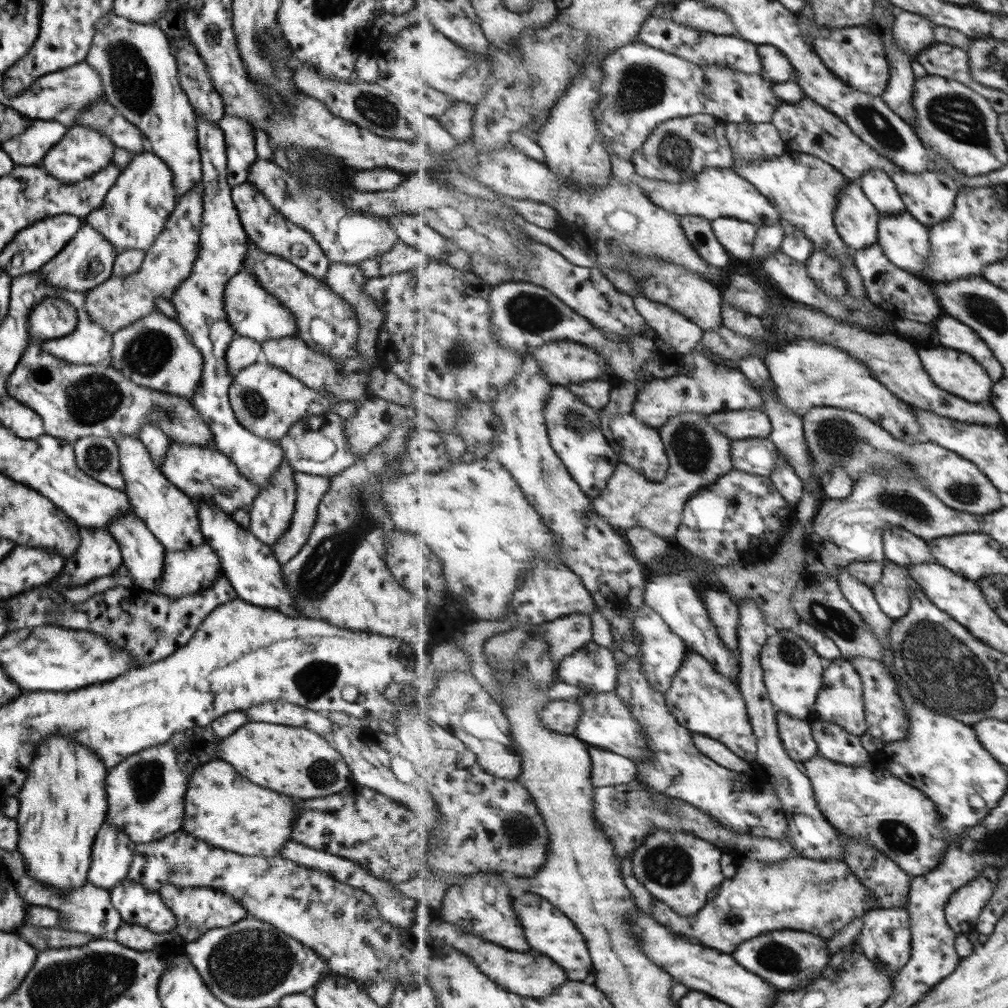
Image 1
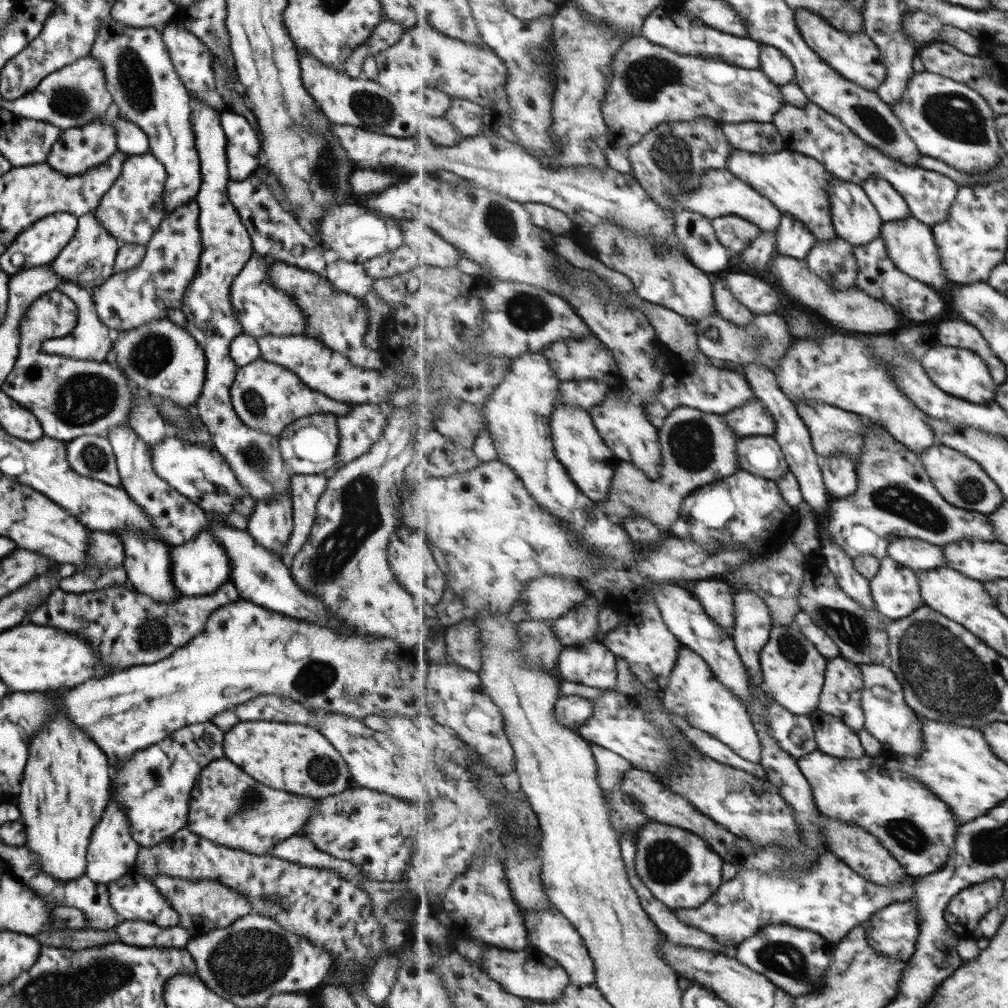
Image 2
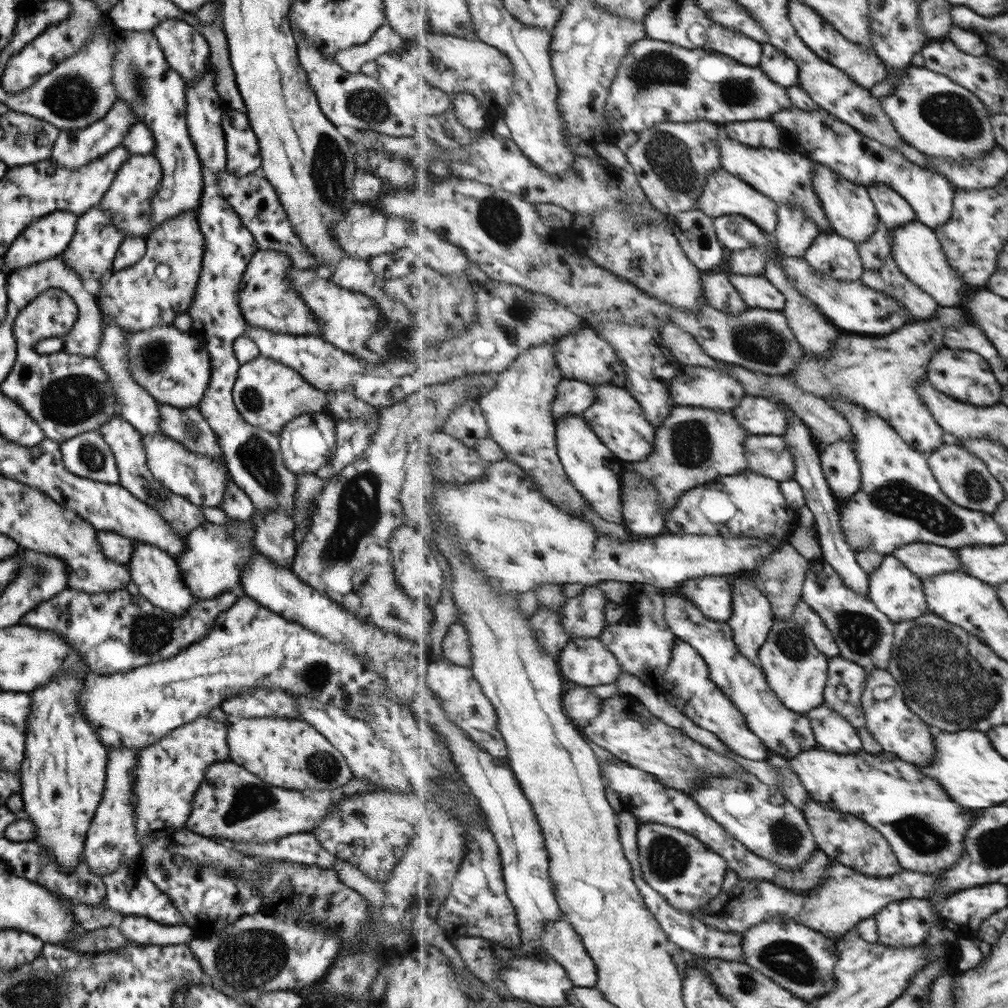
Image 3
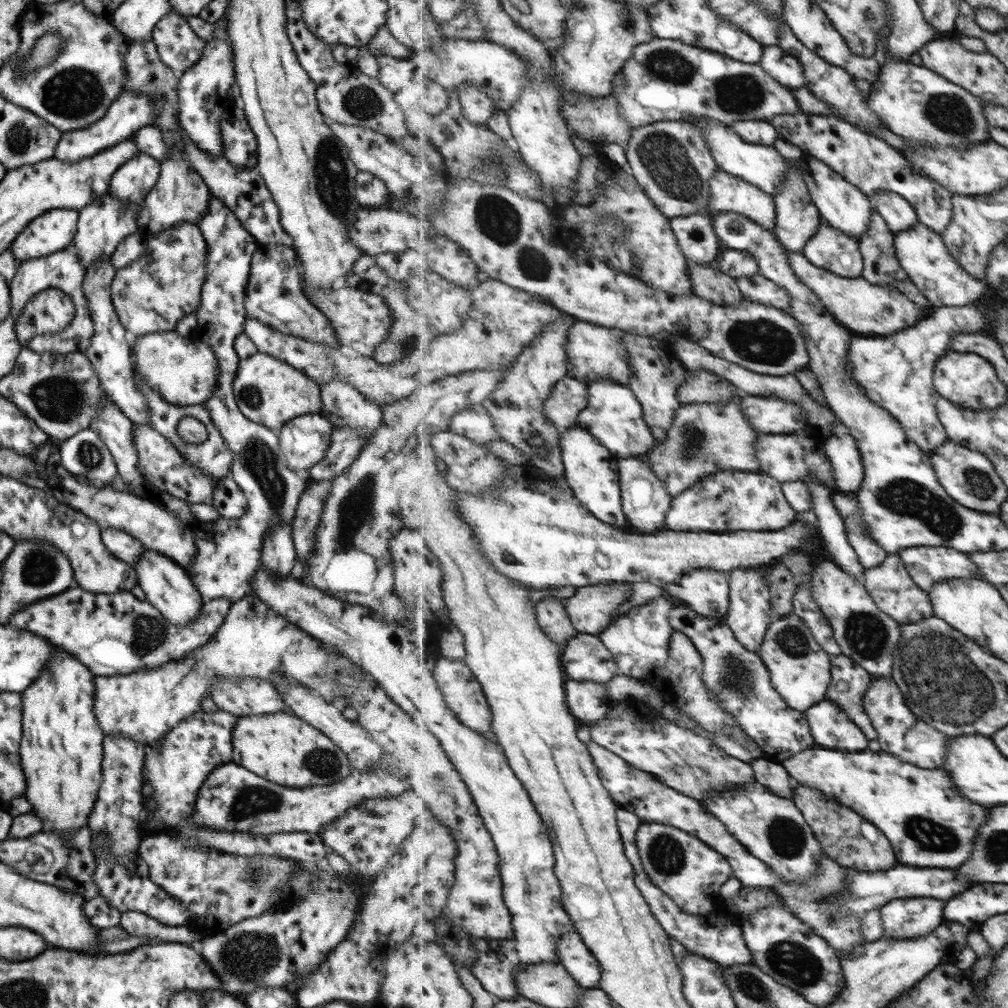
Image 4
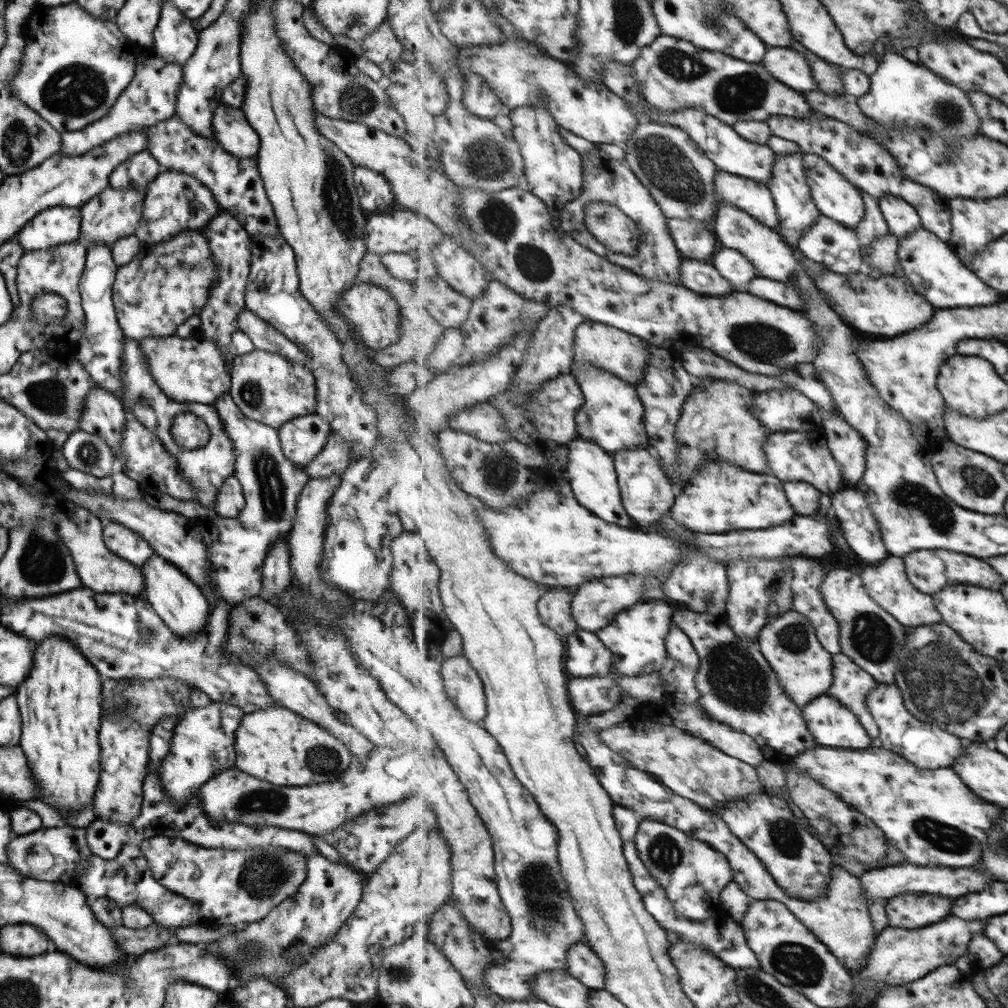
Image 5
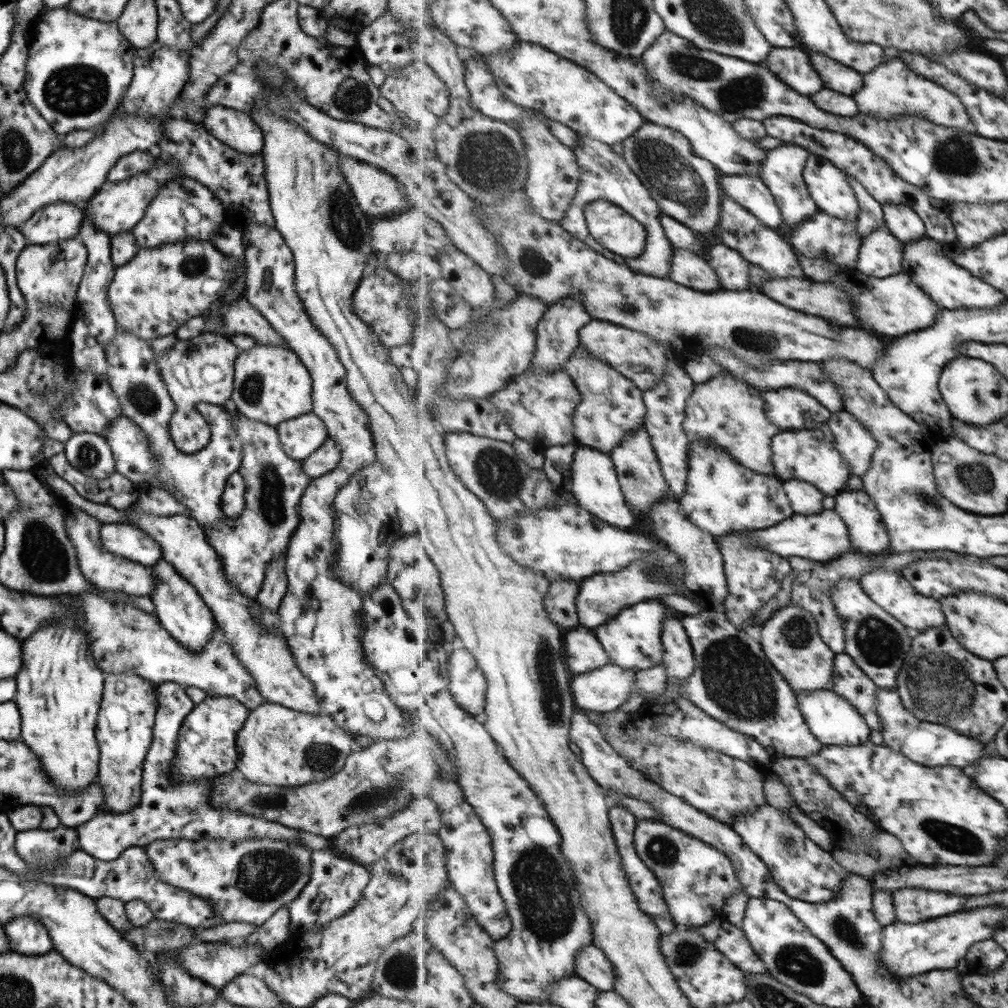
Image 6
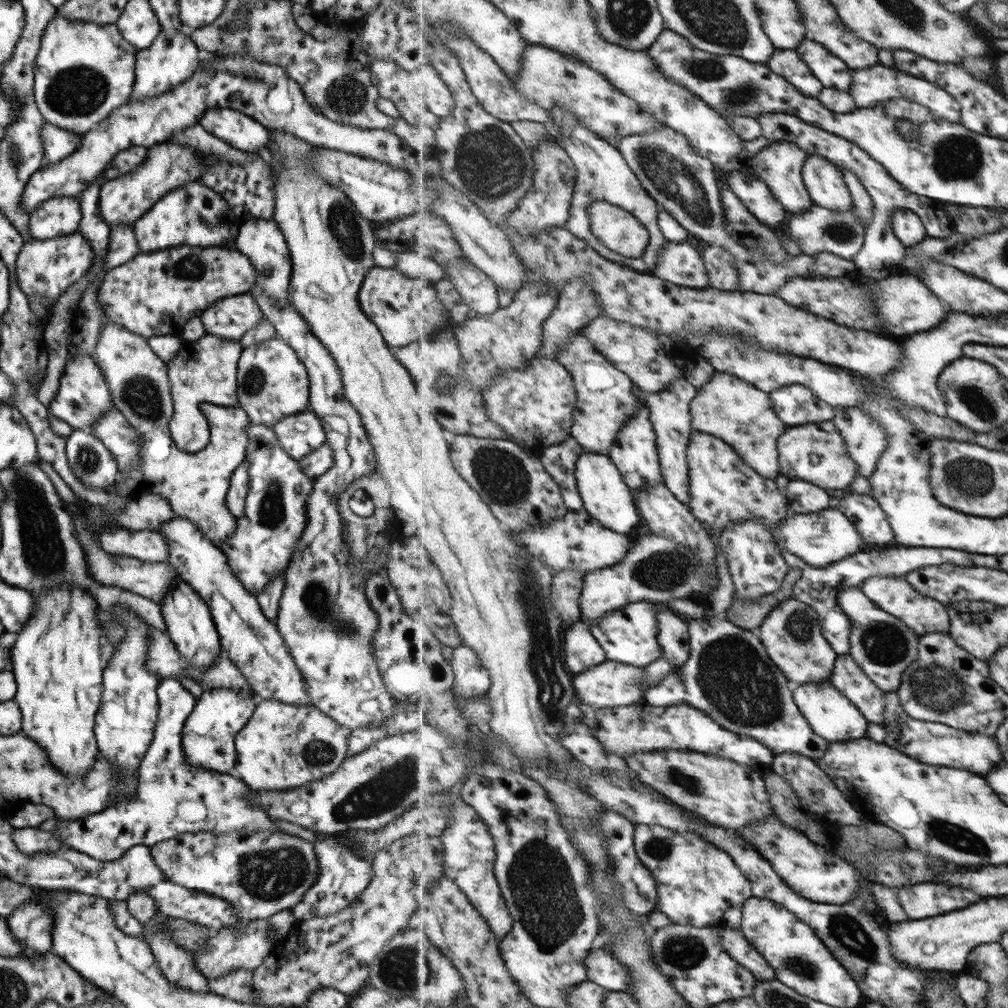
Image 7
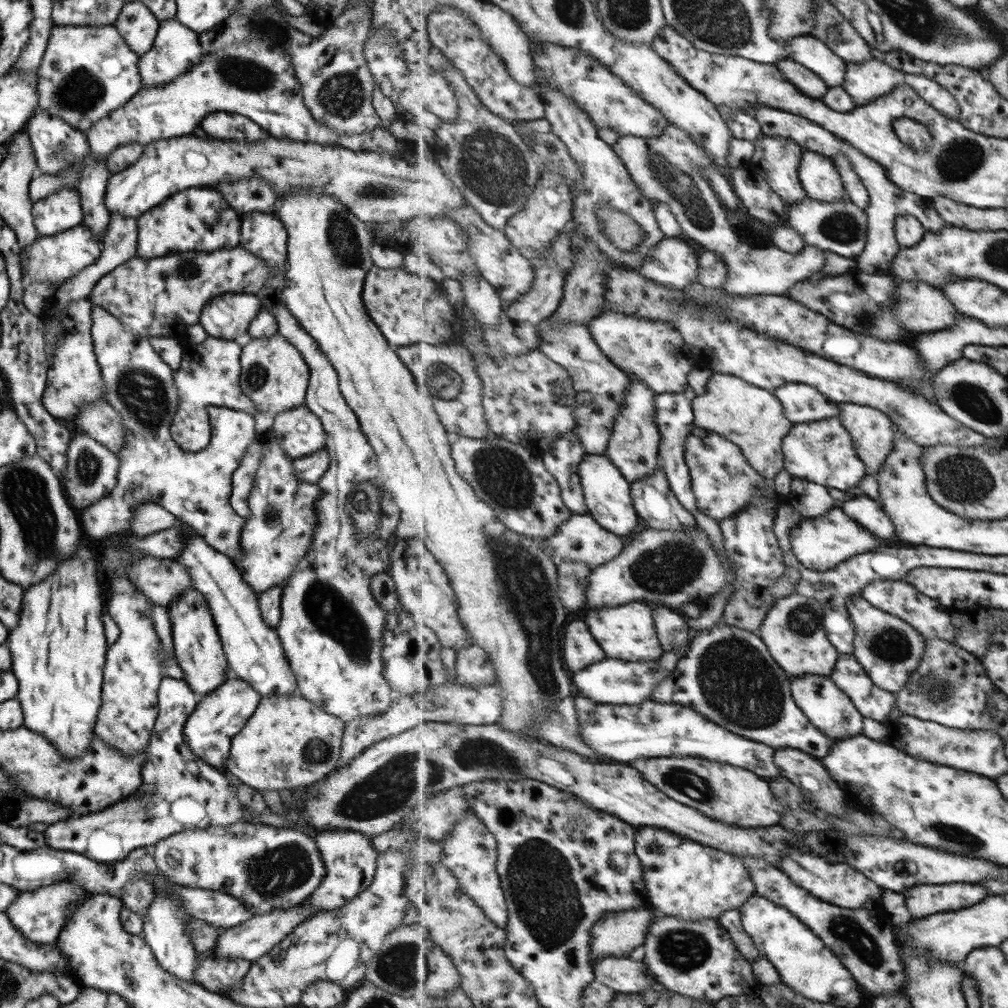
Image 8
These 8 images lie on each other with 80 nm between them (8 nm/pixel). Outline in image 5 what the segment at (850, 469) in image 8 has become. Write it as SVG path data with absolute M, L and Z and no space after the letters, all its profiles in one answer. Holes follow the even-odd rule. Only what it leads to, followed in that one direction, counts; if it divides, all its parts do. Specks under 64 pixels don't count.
M823 426L816 431L771 433L764 449L769 461L769 473L780 481L805 481L815 485L821 493L828 496L844 491L843 471L828 447L828 436Z

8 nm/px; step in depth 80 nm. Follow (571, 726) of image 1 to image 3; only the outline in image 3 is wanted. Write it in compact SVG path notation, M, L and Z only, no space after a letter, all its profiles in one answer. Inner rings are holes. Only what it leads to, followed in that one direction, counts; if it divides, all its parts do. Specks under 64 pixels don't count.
M576 684L566 692L564 713L582 729L600 715L604 700L592 691L591 686Z

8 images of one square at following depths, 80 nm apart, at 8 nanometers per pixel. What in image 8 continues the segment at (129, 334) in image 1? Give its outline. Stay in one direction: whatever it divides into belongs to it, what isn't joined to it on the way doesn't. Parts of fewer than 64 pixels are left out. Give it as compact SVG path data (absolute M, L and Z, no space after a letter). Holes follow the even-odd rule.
M209 335L200 343L192 343L191 350L182 354L179 366L172 371L178 403L168 428L173 442L181 450L199 452L209 442L209 425L205 406L224 406L248 412L251 416L260 411L239 388L240 354L239 344Z

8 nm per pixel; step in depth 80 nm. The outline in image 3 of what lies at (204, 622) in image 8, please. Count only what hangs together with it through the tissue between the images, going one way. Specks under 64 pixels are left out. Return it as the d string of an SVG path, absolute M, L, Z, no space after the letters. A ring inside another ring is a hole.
M133 539L130 541L132 542L131 560L125 566L129 570L131 582L138 588L138 594L147 599L153 606L172 615L179 616L184 613L196 598L183 584L174 558L171 558L164 550L150 544Z

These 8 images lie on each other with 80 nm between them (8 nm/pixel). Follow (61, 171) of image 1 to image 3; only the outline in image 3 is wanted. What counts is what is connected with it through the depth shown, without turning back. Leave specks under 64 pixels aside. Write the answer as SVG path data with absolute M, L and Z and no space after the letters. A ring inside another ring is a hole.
M117 99L103 118L92 122L89 126L59 131L57 138L53 141L49 161L69 170L85 166L87 163L99 159L105 153L110 153L114 147L121 145L123 135L132 124L137 122L136 116L133 116L128 106L122 100Z

